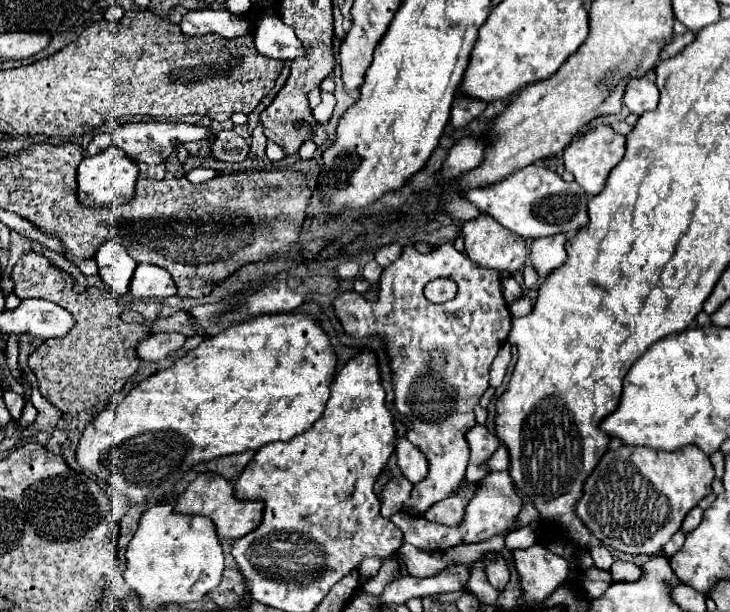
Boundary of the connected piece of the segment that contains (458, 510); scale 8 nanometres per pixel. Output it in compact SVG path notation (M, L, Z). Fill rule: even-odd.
M464 481L450 497L434 503L426 513L424 519L432 523L442 523L448 527L458 527L464 521L464 511L474 493L478 491L478 483Z

